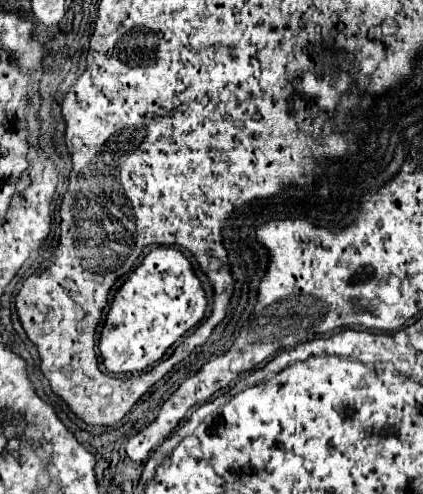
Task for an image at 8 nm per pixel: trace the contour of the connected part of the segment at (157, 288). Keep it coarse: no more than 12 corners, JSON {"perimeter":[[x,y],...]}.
{"perimeter":[[153,248],[99,334],[107,372],[143,372],[203,320],[189,260]]}

